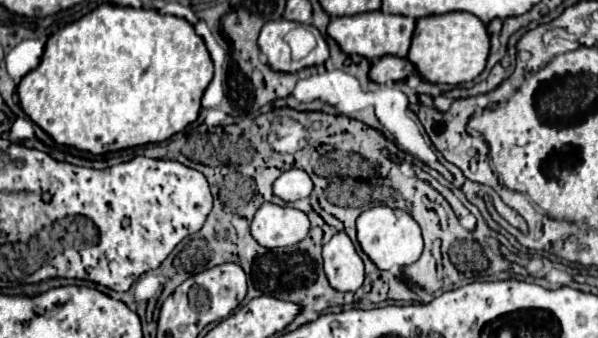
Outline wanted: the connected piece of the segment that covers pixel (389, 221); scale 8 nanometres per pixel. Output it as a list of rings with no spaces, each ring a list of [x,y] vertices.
[[[376,206],[360,214],[358,222],[358,242],[362,250],[380,270],[390,270],[394,266],[414,264],[422,254],[422,234],[418,222],[406,210],[392,210],[388,206]]]

